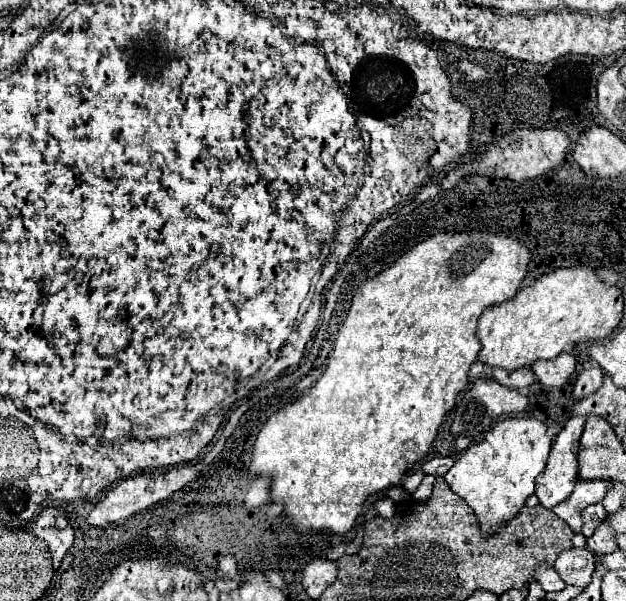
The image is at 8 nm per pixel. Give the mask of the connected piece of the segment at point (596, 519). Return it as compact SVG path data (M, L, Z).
M591 504L591 506L587 506L587 508L583 508L583 534L585 536L593 536L593 532L595 532L595 528L603 522L603 518L607 516L607 512L603 510L603 506L601 504Z

